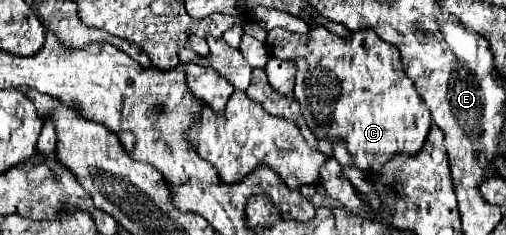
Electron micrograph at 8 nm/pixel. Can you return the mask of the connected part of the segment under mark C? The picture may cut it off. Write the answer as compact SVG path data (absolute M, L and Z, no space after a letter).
M309 26L309 32L303 36L287 30L271 30L267 34L267 50L271 56L295 62L295 98L301 104L307 126L317 138L345 142L353 154L353 168L377 172L395 154L405 152L415 156L425 144L431 126L431 114L415 92L413 82L407 78L399 50L389 42L383 42L373 30L357 30L349 32L347 36L337 36L325 26Z

